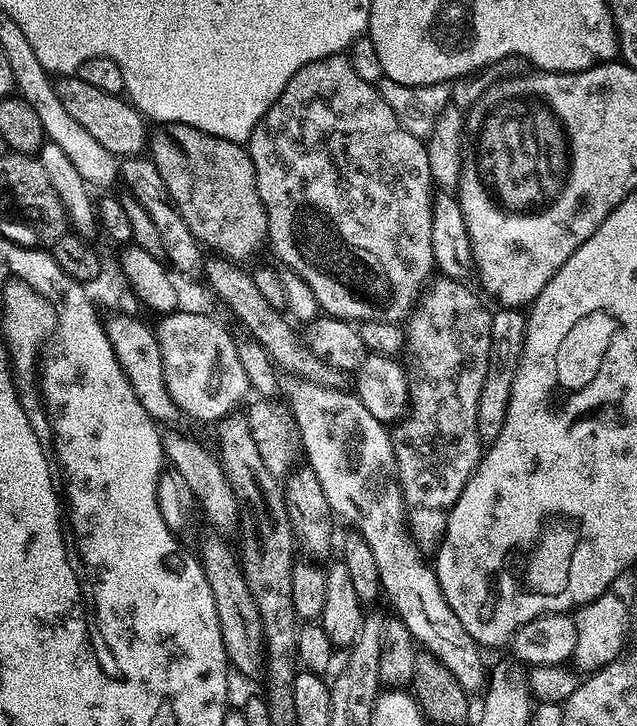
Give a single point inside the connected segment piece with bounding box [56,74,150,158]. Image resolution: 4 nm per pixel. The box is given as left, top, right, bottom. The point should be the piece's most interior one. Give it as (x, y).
(119, 126)

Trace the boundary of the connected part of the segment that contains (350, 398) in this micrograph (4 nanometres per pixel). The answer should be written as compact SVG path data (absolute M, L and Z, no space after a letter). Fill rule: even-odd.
M281 375L278 380L278 392L292 410L292 417L300 431L300 447L307 467L318 478L322 485L322 494L326 494L326 502L333 513L336 512L349 524L349 529L355 530L370 546L374 554L374 562L378 562L378 574L383 595L388 596L392 603L391 611L400 617L400 621L410 630L413 640L427 655L437 656L458 678L458 686L462 686L469 694L479 693L486 684L486 664L480 657L481 645L458 622L458 614L450 610L440 583L431 563L420 557L421 545L416 543L416 537L410 531L408 517L404 506L404 492L400 489L400 475L396 472L396 455L392 445L389 429L381 420L374 418L366 406L351 391L336 388L322 388L312 382L306 382L297 376Z

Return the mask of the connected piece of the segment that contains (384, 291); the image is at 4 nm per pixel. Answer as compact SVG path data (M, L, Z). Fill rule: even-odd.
M337 54L321 60L310 62L286 82L282 94L272 103L270 110L258 122L255 130L248 135L246 147L254 162L254 174L258 182L258 198L262 198L262 206L268 219L267 243L272 244L272 252L284 263L287 271L298 274L310 290L314 290L314 298L318 298L320 308L329 316L349 322L390 322L400 324L407 321L416 307L426 285L433 279L436 259L434 258L434 242L432 241L432 201L434 185L427 158L427 146L421 137L410 134L402 122L398 122L398 114L386 106L379 87L370 82L362 82L354 70L351 59L347 55Z

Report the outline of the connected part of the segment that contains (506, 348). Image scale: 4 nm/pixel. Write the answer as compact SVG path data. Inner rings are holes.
M497 307L490 322L490 362L486 366L486 382L478 397L478 434L485 445L490 445L506 426L506 410L510 406L510 390L518 374L522 350L528 333L528 317L520 308Z

